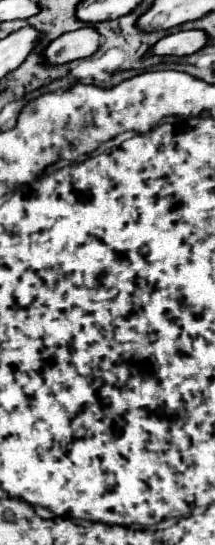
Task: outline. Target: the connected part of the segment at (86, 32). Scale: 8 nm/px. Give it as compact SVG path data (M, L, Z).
M84 26L80 30L66 32L66 34L58 36L56 40L52 40L40 52L40 56L44 58L46 64L60 66L60 64L68 64L72 60L92 56L98 50L98 46L100 46L98 32L92 26Z

